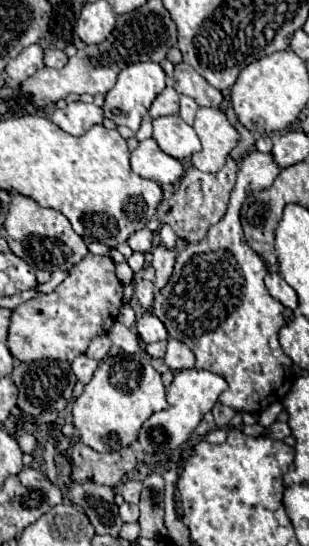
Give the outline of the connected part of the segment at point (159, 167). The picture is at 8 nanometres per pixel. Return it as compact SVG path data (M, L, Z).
M154 138L142 140L138 144L138 148L130 154L130 166L138 176L158 184L174 184L184 174L182 164L176 158L164 154L156 146Z

